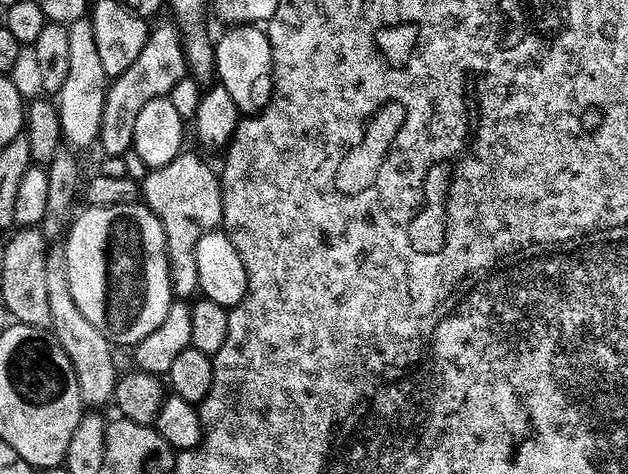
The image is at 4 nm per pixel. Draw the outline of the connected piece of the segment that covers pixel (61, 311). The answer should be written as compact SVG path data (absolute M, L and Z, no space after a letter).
M49 247L46 258L46 291L50 301L51 331L55 332L58 342L66 350L78 378L80 399L85 405L111 401L116 390L118 371L116 360L112 357L113 345L93 326L88 319L82 318L82 310L74 303L74 294L70 294L70 278L66 254L63 247Z

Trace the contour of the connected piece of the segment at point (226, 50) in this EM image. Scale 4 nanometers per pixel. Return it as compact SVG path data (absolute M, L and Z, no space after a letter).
M260 26L233 29L228 36L215 41L218 83L234 98L240 114L259 114L272 99L272 51L267 31Z

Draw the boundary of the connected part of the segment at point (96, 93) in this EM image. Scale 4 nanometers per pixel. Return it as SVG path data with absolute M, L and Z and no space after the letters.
M91 19L75 20L68 25L70 34L70 74L58 94L60 129L63 137L76 148L86 148L94 140L99 128L101 131L104 117L104 83L106 77L102 61L98 59L98 42L94 40L94 26Z

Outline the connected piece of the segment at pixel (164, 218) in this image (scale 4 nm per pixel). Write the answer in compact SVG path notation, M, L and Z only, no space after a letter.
M189 150L181 151L179 156L175 156L166 166L161 168L153 168L147 173L148 177L145 180L142 180L142 200L143 203L148 205L148 208L152 213L160 219L160 225L164 231L164 236L166 237L166 246L168 247L168 265L172 271L172 290L177 297L188 298L191 297L191 292L194 293L199 289L200 279L198 278L198 258L196 257L196 247L198 242L202 237L206 235L207 232L219 229L221 227L222 221L224 220L224 194L222 191L222 180L218 175L217 169L216 172L203 160L200 156L195 156L194 153L188 152Z

